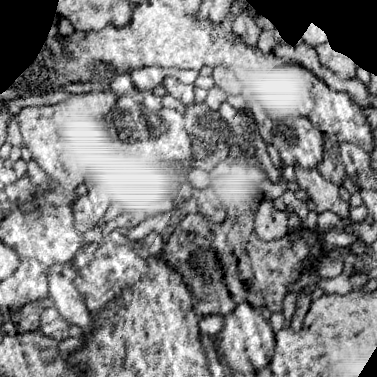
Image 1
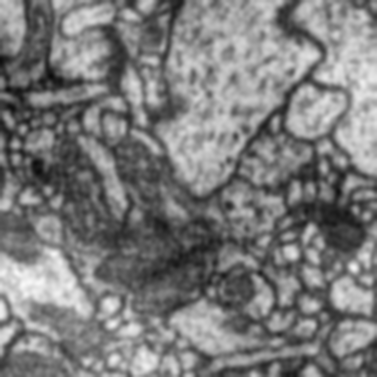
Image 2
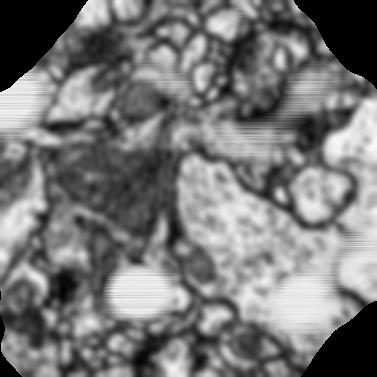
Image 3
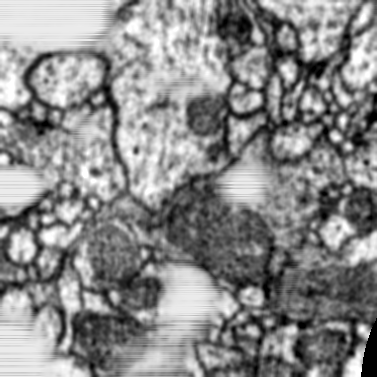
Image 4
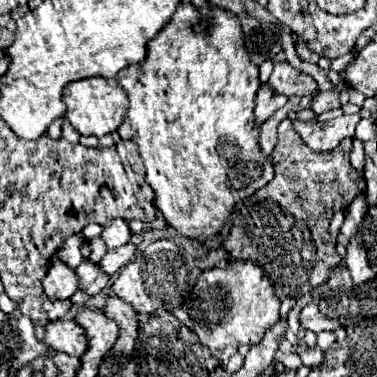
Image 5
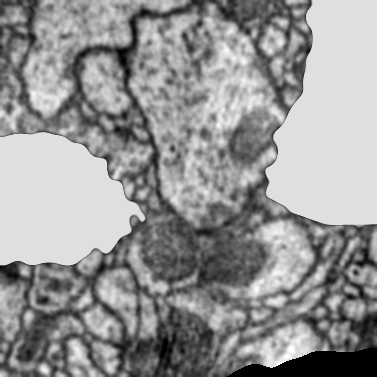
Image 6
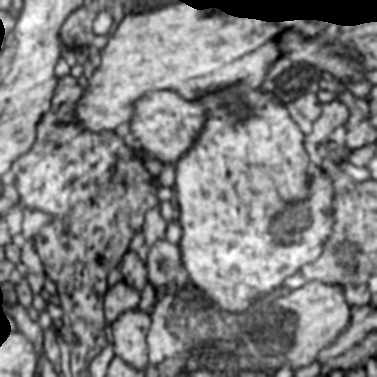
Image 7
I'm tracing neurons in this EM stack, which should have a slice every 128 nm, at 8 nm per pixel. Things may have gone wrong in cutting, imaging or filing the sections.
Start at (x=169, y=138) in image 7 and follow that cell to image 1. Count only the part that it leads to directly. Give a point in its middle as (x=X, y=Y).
(x=246, y=341)

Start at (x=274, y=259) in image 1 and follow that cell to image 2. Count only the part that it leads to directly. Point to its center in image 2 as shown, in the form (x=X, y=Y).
(x=270, y=162)

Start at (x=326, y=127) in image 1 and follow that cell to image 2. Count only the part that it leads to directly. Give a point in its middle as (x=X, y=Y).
(x=213, y=329)

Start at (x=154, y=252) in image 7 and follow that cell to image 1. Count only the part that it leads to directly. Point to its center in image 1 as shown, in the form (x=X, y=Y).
(x=355, y=160)

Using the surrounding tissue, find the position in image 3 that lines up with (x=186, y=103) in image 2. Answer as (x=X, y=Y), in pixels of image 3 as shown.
(x=239, y=271)

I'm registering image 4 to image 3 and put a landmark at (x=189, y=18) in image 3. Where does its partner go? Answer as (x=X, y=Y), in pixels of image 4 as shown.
(x=23, y=280)

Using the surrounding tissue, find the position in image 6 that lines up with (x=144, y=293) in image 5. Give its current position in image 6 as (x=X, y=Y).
(x=149, y=270)

